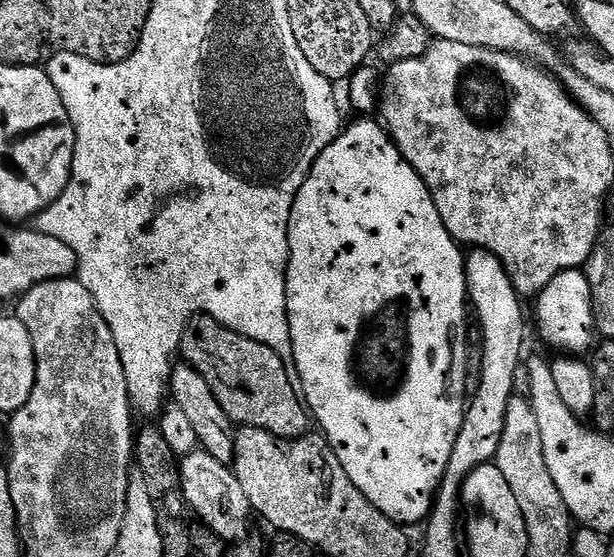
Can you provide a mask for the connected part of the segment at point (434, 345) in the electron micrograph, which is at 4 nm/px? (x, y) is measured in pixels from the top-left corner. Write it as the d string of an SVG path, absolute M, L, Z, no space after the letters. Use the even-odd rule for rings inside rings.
M355 119L355 121L346 126L337 139L333 139L333 143L329 143L329 147L325 147L319 152L318 159L313 163L313 167L309 171L309 175L305 179L305 183L301 187L301 191L297 191L295 202L293 203L293 211L291 212L291 220L287 228L287 238L289 239L289 259L287 260L287 318L289 319L289 331L291 332L291 342L293 343L293 355L297 363L297 375L301 375L301 387L303 388L301 397L305 402L310 416L320 425L322 436L327 438L331 445L332 451L337 455L337 459L341 459L341 467L345 467L345 475L349 475L349 479L353 479L353 487L357 487L357 491L361 491L361 495L365 495L365 499L369 499L369 503L373 503L373 507L377 507L377 511L381 511L391 521L400 527L408 527L407 525L415 525L426 522L428 515L431 514L431 506L435 503L435 493L439 490L441 479L445 475L445 467L449 467L449 455L453 455L453 443L457 443L457 431L461 431L461 423L463 422L463 411L465 402L468 397L465 393L465 375L467 374L467 351L469 342L467 342L467 313L469 317L469 298L467 295L467 271L465 268L465 253L459 242L455 241L449 235L449 231L445 231L445 223L441 223L441 215L437 215L437 207L433 203L430 191L425 187L425 183L421 179L421 175L417 175L417 171L413 171L413 167L401 155L401 151L396 147L395 142L391 140L386 128L378 120L375 119Z

